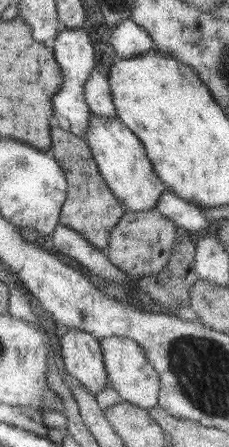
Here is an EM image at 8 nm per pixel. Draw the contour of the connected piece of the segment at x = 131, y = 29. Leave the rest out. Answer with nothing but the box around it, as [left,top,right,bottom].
[110,18,154,59]

